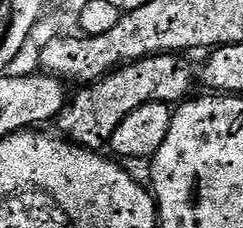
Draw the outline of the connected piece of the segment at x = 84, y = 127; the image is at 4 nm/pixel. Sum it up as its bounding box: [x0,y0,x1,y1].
[55,54,195,149]

